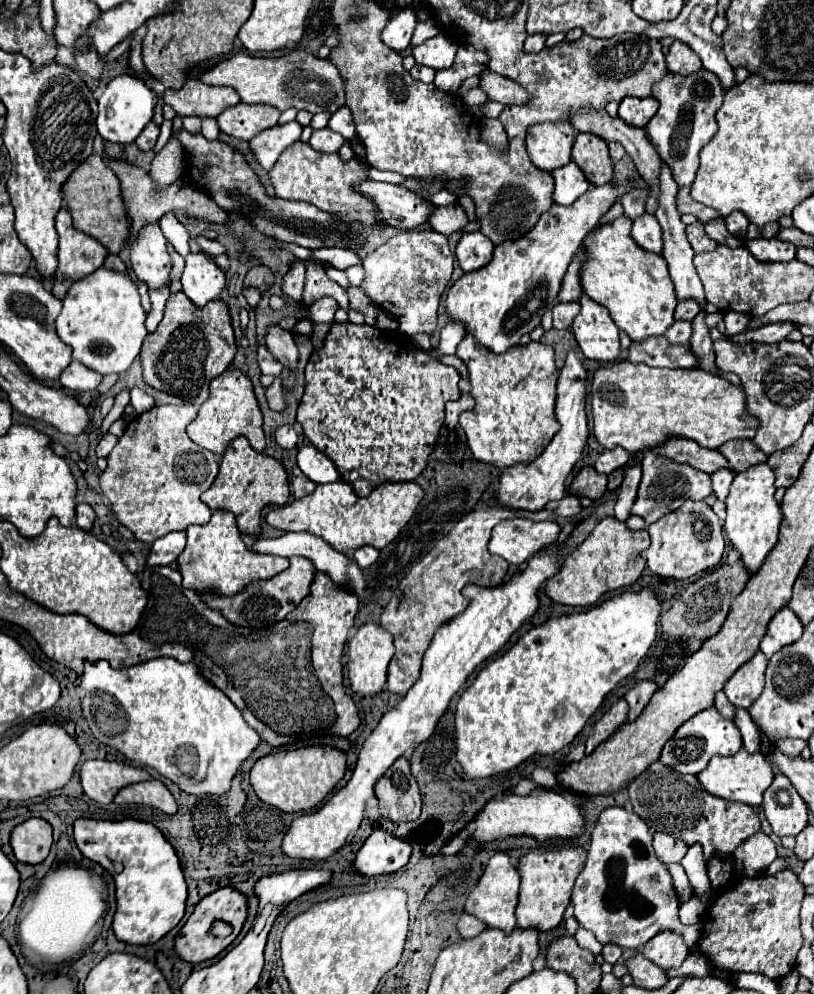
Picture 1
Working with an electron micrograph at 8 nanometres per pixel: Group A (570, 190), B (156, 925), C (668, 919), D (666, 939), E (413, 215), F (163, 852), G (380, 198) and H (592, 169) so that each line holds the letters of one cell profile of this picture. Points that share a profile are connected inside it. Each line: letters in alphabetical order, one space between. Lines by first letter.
A
B F
C
D
E G
H

